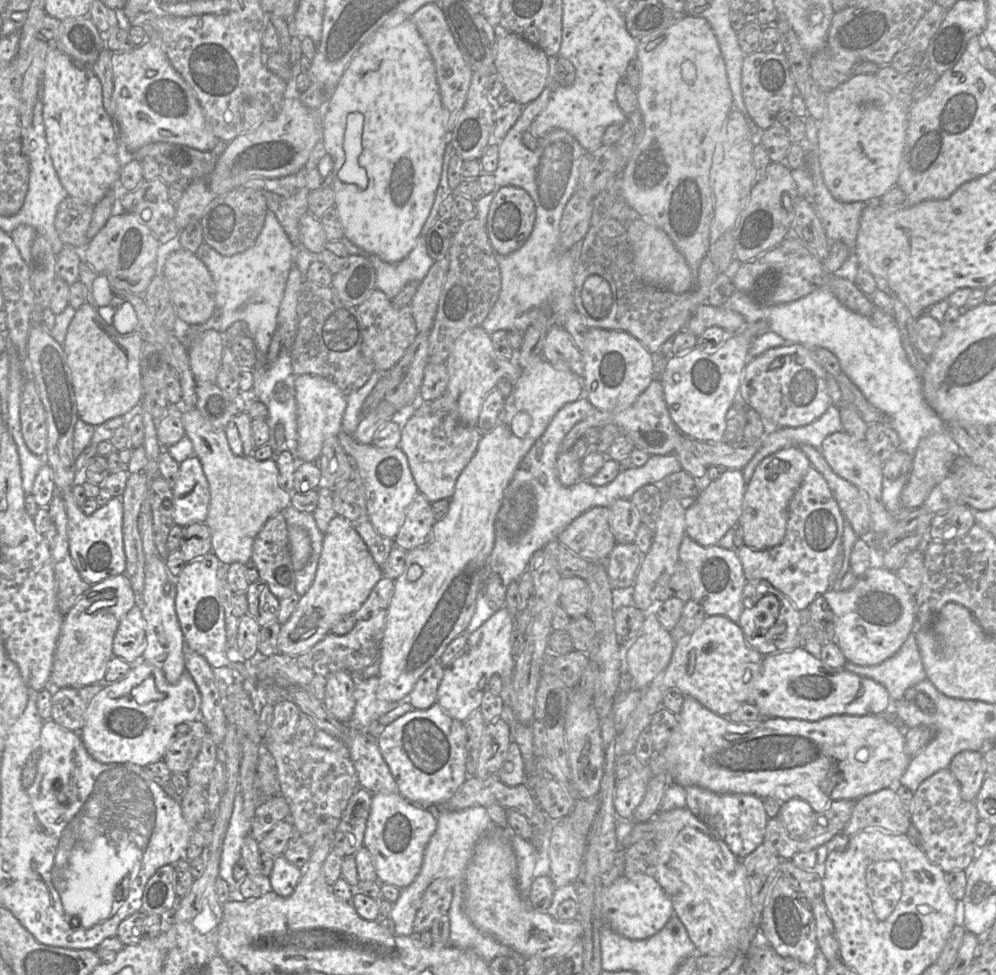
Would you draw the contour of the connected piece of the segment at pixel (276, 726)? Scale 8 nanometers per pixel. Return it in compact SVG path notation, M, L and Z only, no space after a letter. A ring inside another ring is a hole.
M283 700L274 706L273 722L264 738L288 742L296 732L302 715L299 707L290 700Z

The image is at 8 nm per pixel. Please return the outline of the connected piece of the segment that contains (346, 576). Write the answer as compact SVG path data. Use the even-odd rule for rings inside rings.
M335 516L324 534L323 548L315 579L287 622L281 625L277 651L300 656L330 633L333 625L345 615L354 615L383 577L367 545L348 519Z

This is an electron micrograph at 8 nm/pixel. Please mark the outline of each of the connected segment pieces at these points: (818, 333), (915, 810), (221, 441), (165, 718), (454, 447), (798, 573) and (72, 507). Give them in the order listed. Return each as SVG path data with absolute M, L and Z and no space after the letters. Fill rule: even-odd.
M817 289L796 301L769 307L758 306L745 293L734 290L725 306L741 314L746 324L765 322L767 330L788 343L832 352L867 401L887 416L887 423L899 437L899 449L911 459L922 438L949 431L924 397L921 379L908 360L895 322L876 325L869 317L845 307L829 289Z
M948 768L922 781L913 794L908 815L921 835L921 848L931 862L945 873L967 870L978 853L974 840L979 817L975 802L962 798L959 783Z
M197 408L183 409L182 423L210 487L205 523L212 535L212 551L223 565L234 562L246 565L252 560L257 534L270 517L291 504L292 493L279 485L279 470L274 459L260 461L254 455L235 455L228 444L225 430L215 428Z
M143 660L138 661L135 664L132 664L131 669L129 670L128 674L125 678L115 683L104 683L103 689L92 699L90 705L88 706L86 713L85 713L85 722L79 733L83 744L91 755L93 759L100 763L109 764L109 763L132 763L138 765L140 767L145 767L150 763L154 763L157 761L161 761L166 754L166 751L169 745L176 740L175 738L175 730L177 726L181 723L191 723L197 719L200 719L200 709L201 709L201 702L202 698L200 692L191 676L191 674L186 671L182 673L179 681L176 684L170 684L167 682L163 671L155 665L147 663ZM187 693L191 693L194 700L194 706L192 709L188 709L185 704L185 695Z
M435 412L430 416L412 415L401 431L399 447L407 457L409 468L418 491L430 502L450 500L458 477L477 451L483 434L477 425L468 425L458 419L454 412Z
M810 466L804 480L794 494L787 510L787 529L783 542L771 549L754 550L745 544L735 549L748 581L767 580L782 592L798 611L808 610L811 603L829 587L835 558L842 545L845 518L823 475Z
M73 490L62 491L60 495L63 497L67 511L70 555L81 577L90 584L96 584L109 577L125 574L126 556L123 541L123 502L121 498L112 497L107 504L98 507L92 514L86 515L81 507L75 503Z

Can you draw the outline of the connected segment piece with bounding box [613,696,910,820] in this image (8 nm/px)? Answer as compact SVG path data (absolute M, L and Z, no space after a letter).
M685 696L667 745L652 755L641 772L616 782L613 806L619 819L632 820L650 779L665 773L682 787L698 786L718 794L773 797L780 802L800 798L808 802L815 813L821 812L833 801L858 800L883 788L896 787L910 761L904 744L905 736L896 724L878 715L831 715L817 721L774 717L752 724L737 724L708 710L695 698Z

